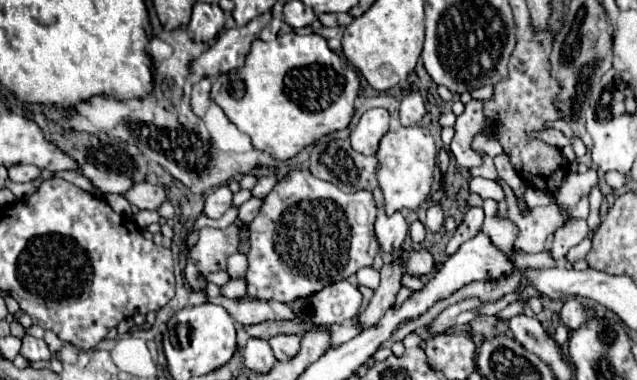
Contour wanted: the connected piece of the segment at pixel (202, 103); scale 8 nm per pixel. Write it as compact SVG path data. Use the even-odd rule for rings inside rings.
M202 77L202 79L198 79L194 83L194 89L192 89L192 109L194 109L194 113L198 117L204 117L206 109L212 103L210 101L210 87L212 87L212 83L210 83L208 77Z

